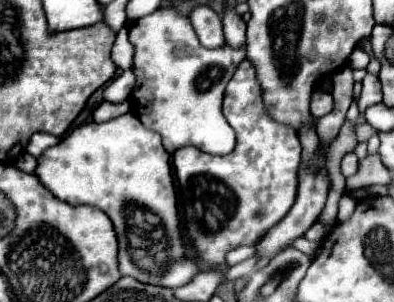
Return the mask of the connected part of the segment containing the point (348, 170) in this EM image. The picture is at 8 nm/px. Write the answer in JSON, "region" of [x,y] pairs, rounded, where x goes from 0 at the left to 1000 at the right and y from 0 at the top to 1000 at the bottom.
{"region":[[[886,503],[871,517],[871,536],[865,536],[865,556],[871,556],[871,576],[876,583],[891,583],[906,570],[906,510],[901,503]]]}

